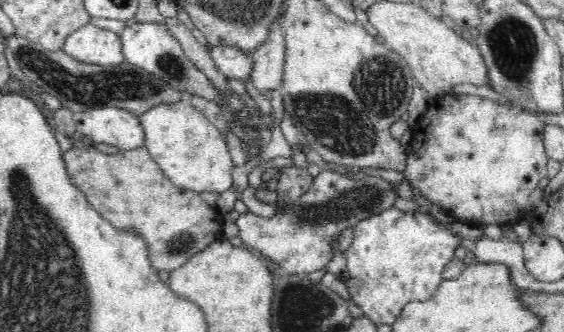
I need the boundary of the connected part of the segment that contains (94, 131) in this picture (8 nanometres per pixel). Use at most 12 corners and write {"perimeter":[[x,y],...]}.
{"perimeter":[[112,105],[73,112],[80,134],[119,150],[143,147],[137,115]]}

